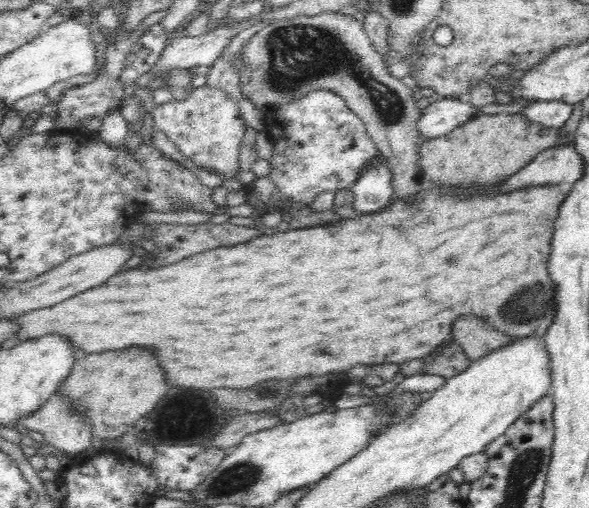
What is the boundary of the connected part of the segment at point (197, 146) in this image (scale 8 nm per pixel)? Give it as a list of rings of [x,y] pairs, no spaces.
[[[204,85],[193,90],[186,100],[171,99],[167,104],[158,104],[152,118],[155,129],[162,131],[181,154],[201,168],[214,170],[221,178],[225,178],[225,185],[240,174],[240,146],[247,132],[247,124],[239,103],[225,91]]]

